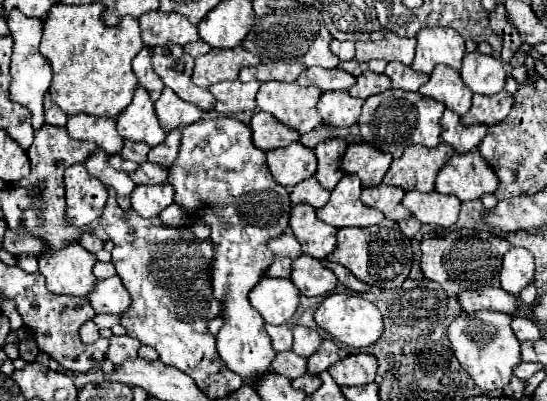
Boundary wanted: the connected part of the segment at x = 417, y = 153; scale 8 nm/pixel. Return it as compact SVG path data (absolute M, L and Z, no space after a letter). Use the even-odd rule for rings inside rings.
M440 142L436 150L424 150L424 146L408 146L404 158L392 162L384 176L386 186L398 186L402 190L432 192L438 170L448 162L454 150Z

